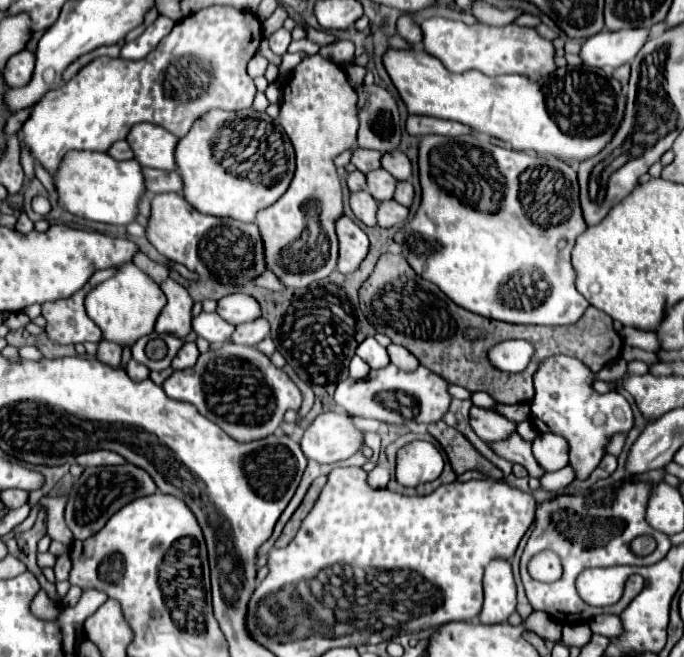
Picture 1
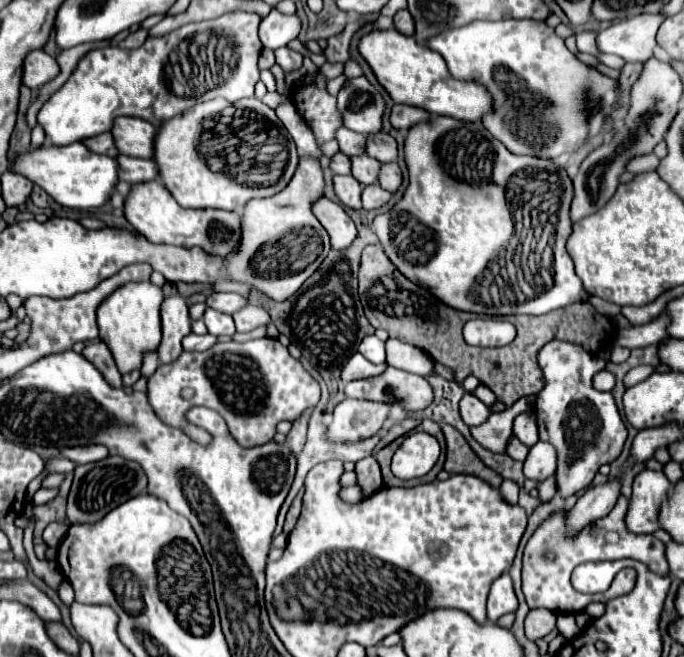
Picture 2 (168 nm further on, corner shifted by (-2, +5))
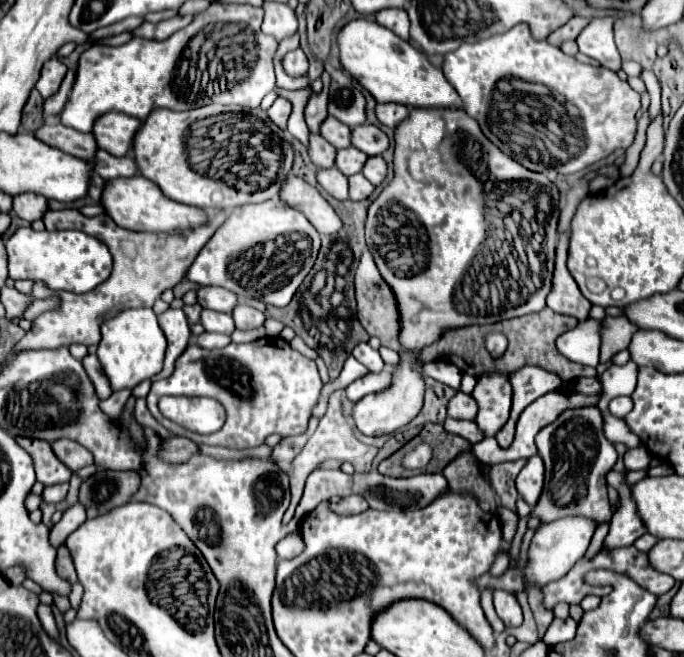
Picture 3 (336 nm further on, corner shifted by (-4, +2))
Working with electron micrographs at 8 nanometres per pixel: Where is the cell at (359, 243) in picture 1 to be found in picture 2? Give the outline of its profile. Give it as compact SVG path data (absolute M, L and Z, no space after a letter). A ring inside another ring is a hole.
M321 196L313 202L313 214L321 222L321 226L327 230L331 238L331 246L335 250L343 250L355 240L357 228L337 202L331 202L325 196Z

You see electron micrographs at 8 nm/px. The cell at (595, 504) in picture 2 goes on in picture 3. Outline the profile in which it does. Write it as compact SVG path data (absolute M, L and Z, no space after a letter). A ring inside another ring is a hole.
M565 517L565 519L557 519L553 523L543 523L537 529L533 543L529 547L527 569L517 569L517 571L507 569L505 575L499 579L493 579L487 573L485 577L479 579L479 587L481 589L493 587L493 589L505 589L505 591L517 593L523 587L527 587L527 583L535 583L537 587L541 587L541 585L545 585L545 581L555 581L557 577L563 577L573 567L573 563L577 563L577 557L585 555L595 529L597 529L597 521L593 521L589 517Z

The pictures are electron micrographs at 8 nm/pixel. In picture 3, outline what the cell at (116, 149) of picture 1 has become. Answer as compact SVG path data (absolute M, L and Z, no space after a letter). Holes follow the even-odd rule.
M61 123L57 125L41 125L35 133L37 139L55 145L57 149L63 149L69 155L87 159L87 161L95 161L97 155L97 141L93 137L93 133L81 133L69 127L63 127Z

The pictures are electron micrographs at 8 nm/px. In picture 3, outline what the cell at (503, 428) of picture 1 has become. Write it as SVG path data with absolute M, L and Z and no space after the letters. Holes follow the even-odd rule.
M457 391L453 401L449 401L449 417L473 421L477 417L477 401L471 395Z

